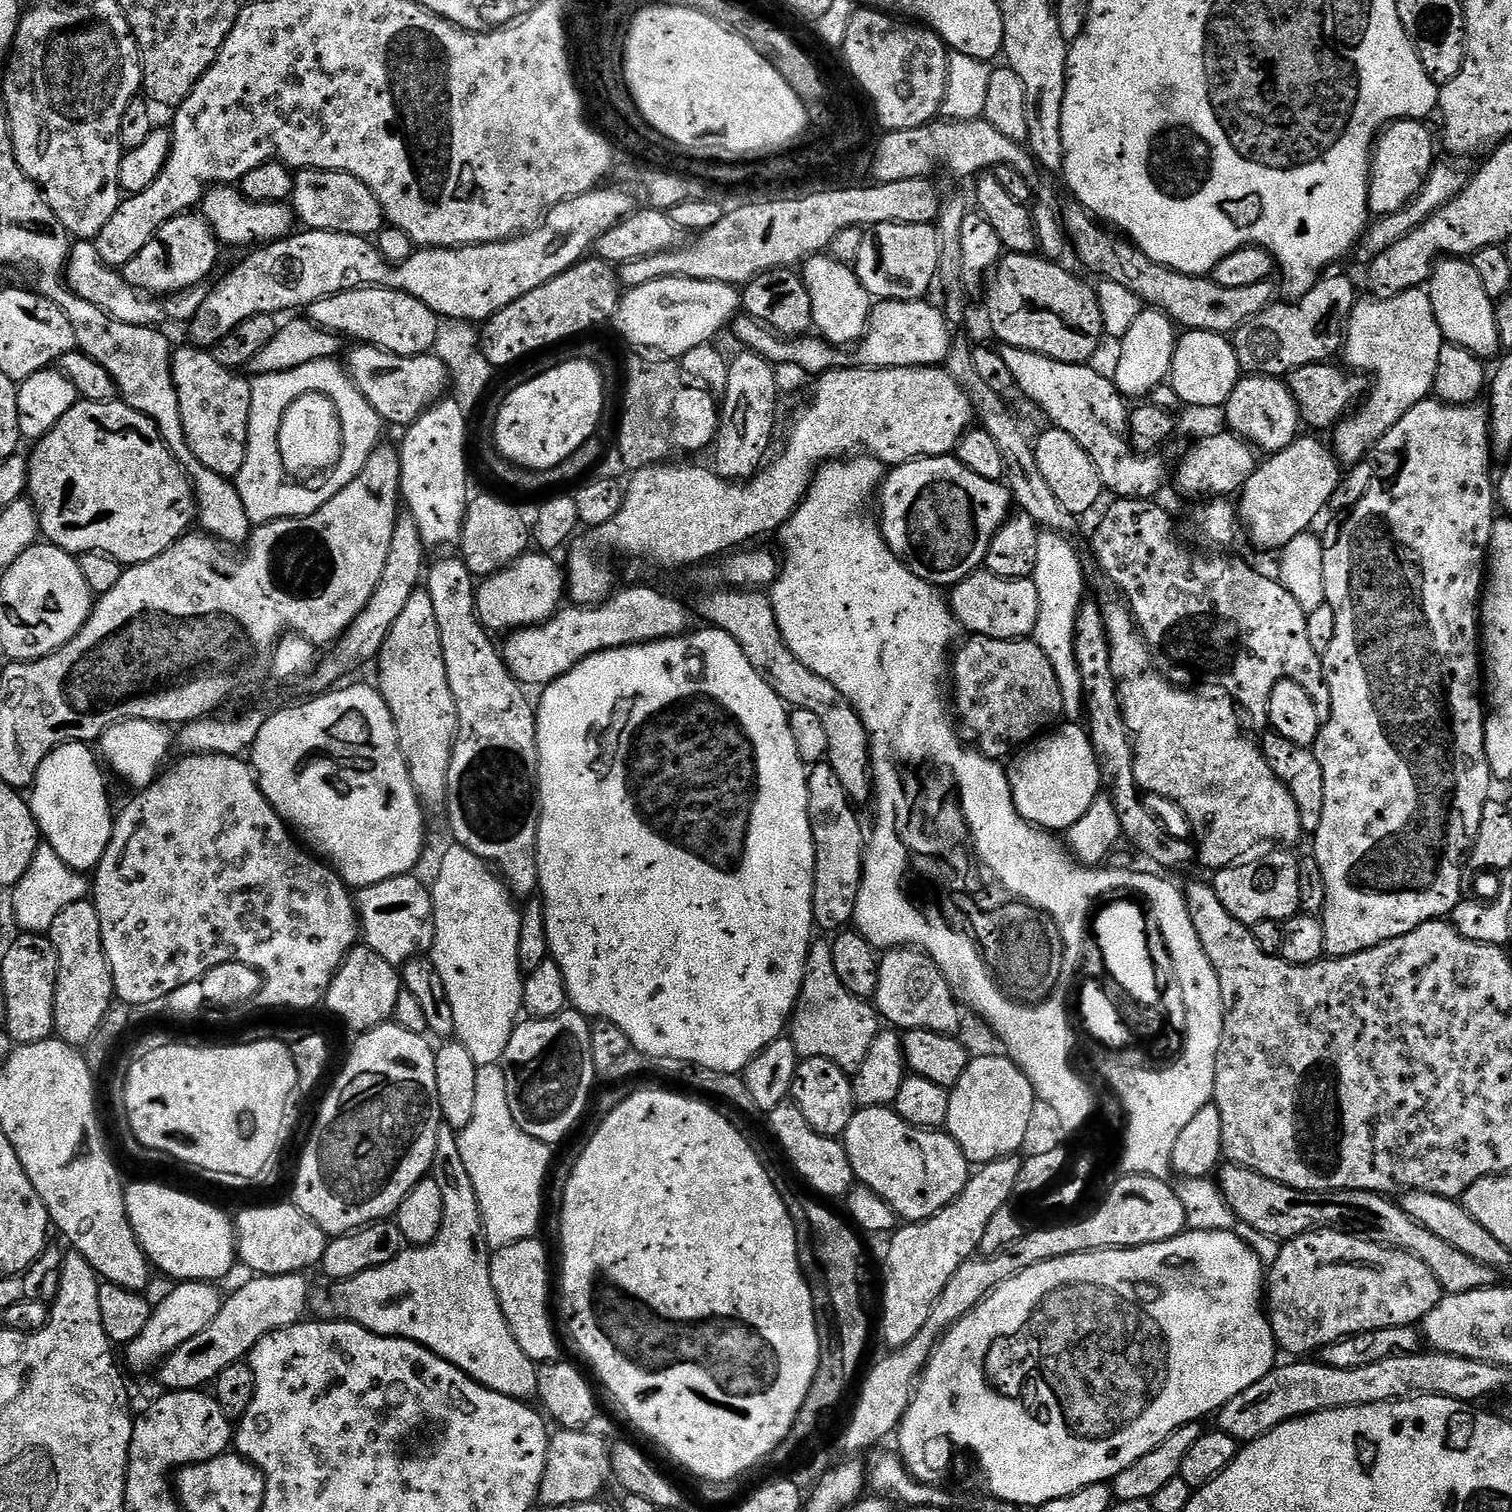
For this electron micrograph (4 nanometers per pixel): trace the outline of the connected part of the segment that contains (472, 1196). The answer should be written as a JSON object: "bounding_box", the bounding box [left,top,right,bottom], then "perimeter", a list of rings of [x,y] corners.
{"bounding_box":[324,1126,538,1401],"perimeter":[[[441,1126],[438,1130],[430,1179],[438,1182],[438,1190],[442,1190],[442,1226],[438,1234],[429,1244],[405,1247],[393,1260],[386,1262],[386,1266],[366,1270],[354,1278],[337,1283],[333,1287],[336,1289],[324,1300],[324,1312],[328,1315],[325,1317],[360,1324],[379,1336],[413,1340],[415,1344],[429,1348],[435,1356],[440,1356],[465,1372],[483,1388],[508,1396],[511,1400],[531,1401],[536,1396],[538,1386],[538,1365],[524,1353],[522,1346],[518,1346],[506,1322],[506,1314],[502,1314],[498,1294],[494,1294],[488,1269],[490,1249],[488,1241],[484,1239],[478,1194],[474,1190],[474,1182],[470,1182],[470,1174],[466,1174],[466,1166],[462,1163],[457,1133],[447,1126]]]}

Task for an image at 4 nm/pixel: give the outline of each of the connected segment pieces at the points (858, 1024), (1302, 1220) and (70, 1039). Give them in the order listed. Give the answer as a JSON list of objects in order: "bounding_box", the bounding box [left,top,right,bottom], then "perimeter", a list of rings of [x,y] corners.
[{"bounding_box":[790,939,882,1074],"perimeter":[[[813,939],[812,945],[808,948],[808,957],[804,967],[804,981],[800,987],[800,997],[796,999],[796,1009],[792,1011],[790,1021],[790,1039],[796,1047],[797,1057],[803,1058],[830,1058],[834,1066],[842,1066],[842,1070],[854,1074],[862,1066],[866,1054],[870,1050],[874,1038],[882,1030],[882,1020],[875,1007],[869,1001],[859,1000],[846,986],[842,986],[838,974],[834,971],[834,954],[831,943],[826,939]]]},{"bounding_box":[1218,1163,1497,1296],"perimeter":[[[1225,1163],[1219,1169],[1219,1176],[1218,1191],[1223,1194],[1237,1221],[1254,1226],[1254,1230],[1262,1230],[1262,1234],[1270,1234],[1281,1242],[1301,1236],[1303,1232],[1316,1232],[1319,1228],[1338,1228],[1375,1244],[1414,1254],[1426,1262],[1426,1266],[1430,1266],[1430,1274],[1438,1278],[1440,1287],[1449,1296],[1490,1288],[1497,1283],[1496,1269],[1482,1262],[1474,1262],[1474,1258],[1462,1254],[1458,1246],[1450,1246],[1450,1242],[1442,1242],[1438,1234],[1430,1234],[1430,1230],[1426,1230],[1417,1220],[1412,1220],[1410,1214],[1406,1214],[1406,1210],[1387,1195],[1362,1190],[1303,1192],[1230,1163]]]},{"bounding_box":[46,898,114,1046],"perimeter":[[[85,898],[73,905],[66,906],[54,919],[46,933],[48,940],[58,954],[58,974],[56,975],[56,993],[54,994],[54,1032],[61,1040],[73,1046],[86,1046],[94,1038],[106,1010],[114,1002],[112,975],[108,959],[102,946],[102,926],[98,922],[98,910],[91,899]]]}]

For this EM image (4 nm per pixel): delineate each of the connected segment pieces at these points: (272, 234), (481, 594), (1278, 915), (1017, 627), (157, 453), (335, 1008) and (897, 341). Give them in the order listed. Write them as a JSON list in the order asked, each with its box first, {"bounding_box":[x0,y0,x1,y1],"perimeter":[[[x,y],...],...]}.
[{"bounding_box":[202,186,294,248],"perimeter":[[[217,186],[209,188],[204,194],[202,201],[202,215],[208,225],[212,228],[212,233],[221,245],[232,248],[244,248],[247,244],[250,246],[263,246],[271,244],[273,240],[282,240],[293,231],[294,213],[287,203],[282,204],[258,204],[250,202],[236,186]]]},{"bounding_box":[476,554,566,634],"perimeter":[[[525,554],[509,568],[487,577],[476,589],[476,615],[489,633],[507,634],[529,624],[543,624],[551,620],[566,596],[566,576],[548,554]]]},{"bounding_box":[1214,850,1300,926],"perimeter":[[[1292,850],[1276,851],[1280,852],[1268,852],[1261,860],[1248,858],[1215,873],[1214,887],[1218,899],[1221,900],[1222,906],[1226,906],[1226,910],[1230,910],[1234,918],[1238,918],[1238,922],[1249,926],[1267,920],[1283,922],[1300,912],[1298,902],[1300,860]]]},{"bounding_box":[950,570,1038,640],"perimeter":[[[977,570],[951,589],[950,611],[956,623],[968,634],[994,638],[995,640],[1022,640],[1031,637],[1038,626],[1038,586],[1031,578],[1007,580],[987,570]]]},{"bounding_box":[27,398,196,566],"perimeter":[[[119,398],[102,402],[77,399],[75,406],[66,410],[66,414],[62,414],[62,418],[56,423],[54,430],[50,430],[40,440],[35,441],[33,448],[36,449],[28,456],[27,495],[31,499],[33,508],[36,509],[36,517],[40,520],[43,539],[62,550],[71,552],[77,558],[87,552],[101,552],[125,566],[150,562],[150,558],[158,558],[158,554],[162,554],[170,546],[174,546],[174,542],[181,540],[191,529],[188,528],[191,524],[193,527],[196,520],[196,496],[192,493],[192,481],[188,479],[180,463],[170,454],[166,442],[154,426],[154,422]]]},{"bounding_box":[323,946,402,1034],"perimeter":[[[357,946],[348,953],[334,974],[323,1003],[328,1004],[329,1010],[346,1027],[353,1028],[353,1033],[359,1034],[392,1020],[394,1002],[398,1002],[400,991],[402,985],[397,965],[386,962],[386,958],[378,958],[378,954],[374,954],[374,950],[367,946]]]},{"bounding_box":[855,300,953,368],"perimeter":[[[881,300],[873,303],[868,331],[855,345],[855,363],[862,368],[930,368],[945,363],[953,333],[939,307],[922,300]]]}]

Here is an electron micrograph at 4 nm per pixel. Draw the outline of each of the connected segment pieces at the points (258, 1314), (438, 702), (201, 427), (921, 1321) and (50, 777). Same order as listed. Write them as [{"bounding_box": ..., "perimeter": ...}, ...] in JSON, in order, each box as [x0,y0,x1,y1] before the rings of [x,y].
[{"bounding_box":[159,1274,308,1392],"perimeter":[[[304,1274],[248,1278],[252,1280],[246,1281],[229,1300],[227,1297],[221,1303],[218,1318],[214,1318],[202,1334],[194,1334],[190,1342],[182,1342],[182,1346],[178,1346],[178,1350],[171,1352],[159,1365],[163,1387],[181,1392],[203,1389],[211,1385],[226,1366],[241,1363],[264,1336],[279,1328],[292,1328],[301,1323],[308,1312],[308,1278]]]},{"bounding_box":[378,590,460,810],"perimeter":[[[417,590],[406,602],[406,610],[398,614],[398,622],[390,630],[386,642],[380,647],[380,684],[378,691],[386,702],[398,730],[398,742],[412,779],[416,794],[425,809],[432,810],[448,799],[448,771],[452,761],[452,748],[456,745],[456,732],[460,729],[458,706],[450,690],[450,678],[446,678],[446,662],[442,658],[442,638],[438,634],[438,618],[434,618],[434,602],[430,602],[427,590]]]},{"bounding_box":[172,347,252,478],"perimeter":[[[177,347],[172,357],[172,377],[178,390],[178,406],[182,406],[186,442],[194,458],[202,462],[206,470],[234,478],[242,470],[242,462],[246,462],[252,381],[239,371],[222,366],[211,351],[187,347]]]},{"bounding_box":[880,1155,1021,1349],"perimeter":[[[1019,1155],[1003,1156],[1001,1160],[992,1160],[977,1167],[969,1175],[962,1194],[958,1194],[958,1198],[954,1198],[954,1202],[947,1204],[941,1212],[925,1220],[905,1223],[891,1233],[889,1240],[892,1241],[889,1242],[888,1253],[884,1256],[884,1313],[880,1316],[880,1332],[889,1344],[889,1349],[906,1346],[906,1342],[912,1341],[918,1335],[918,1330],[926,1326],[926,1318],[930,1318],[933,1302],[942,1294],[942,1290],[946,1290],[946,1282],[954,1278],[954,1270],[958,1270],[958,1266],[962,1266],[980,1252],[982,1234],[986,1234],[986,1225],[990,1218],[994,1218],[998,1210],[1006,1207],[1011,1201],[1008,1199],[1013,1199],[1021,1163]]]},{"bounding_box":[30,742,114,874],"perimeter":[[[81,742],[63,744],[52,749],[50,754],[46,754],[46,758],[42,758],[42,766],[38,766],[38,774],[32,779],[30,785],[32,813],[36,819],[36,825],[40,827],[43,843],[52,846],[66,866],[83,874],[91,873],[100,865],[102,854],[106,854],[106,846],[110,846],[114,823],[114,808],[112,812],[101,757],[93,749],[92,753],[88,748],[91,747],[87,743]]]}]

